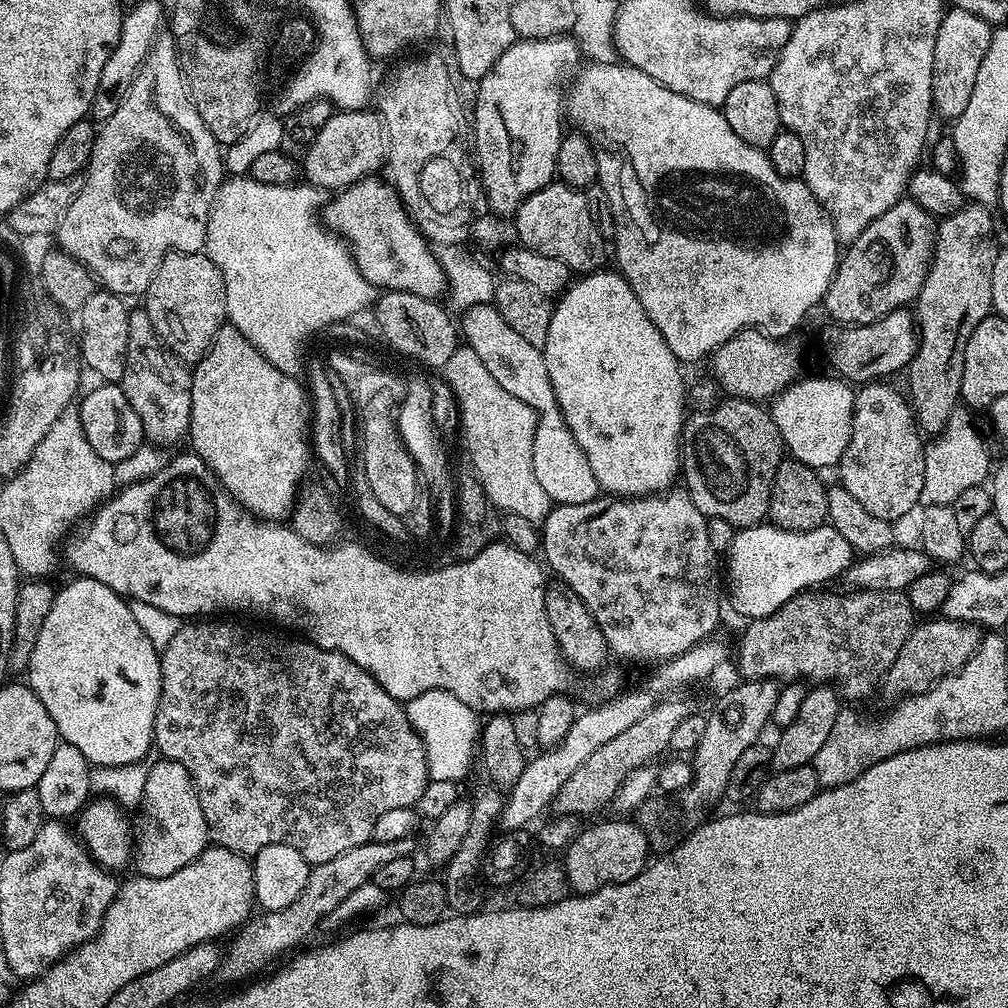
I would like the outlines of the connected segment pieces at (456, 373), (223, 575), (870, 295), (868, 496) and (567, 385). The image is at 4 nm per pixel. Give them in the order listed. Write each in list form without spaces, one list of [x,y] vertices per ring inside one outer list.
[[[457,346],[454,354],[444,363],[442,379],[449,384],[460,409],[459,431],[472,459],[472,468],[480,479],[479,487],[493,509],[509,516],[526,518],[539,525],[548,517],[554,505],[552,499],[538,486],[534,478],[534,438],[536,412],[514,394],[502,390],[497,380],[486,370],[482,358],[467,346]]]
[[[173,455],[172,461],[162,470],[158,470],[158,474],[121,487],[91,513],[93,516],[88,529],[68,548],[68,564],[76,571],[73,573],[77,577],[88,576],[92,580],[102,582],[102,586],[110,586],[110,590],[122,597],[138,602],[150,602],[150,606],[158,606],[158,610],[166,610],[166,614],[181,618],[212,618],[215,617],[212,616],[215,612],[236,611],[268,615],[284,628],[297,628],[300,631],[297,633],[303,639],[318,647],[340,652],[350,658],[355,664],[362,666],[362,670],[369,672],[380,683],[382,690],[386,690],[386,694],[401,702],[413,700],[418,694],[426,694],[426,690],[446,690],[454,694],[458,702],[466,702],[466,706],[473,708],[477,714],[511,714],[522,708],[539,709],[540,704],[546,702],[546,698],[557,695],[563,689],[560,687],[564,684],[566,665],[554,638],[554,630],[550,630],[550,618],[546,618],[545,569],[539,559],[532,560],[536,558],[518,550],[513,544],[493,542],[482,549],[484,556],[472,557],[472,564],[464,564],[464,568],[448,568],[448,572],[439,572],[437,568],[403,572],[360,544],[311,544],[303,540],[287,523],[258,518],[255,512],[248,511],[227,492],[224,483],[213,474],[211,466],[201,456],[187,455]]]
[[[911,198],[898,201],[886,214],[874,218],[855,241],[847,245],[836,265],[832,285],[826,290],[822,308],[840,326],[869,324],[886,314],[907,309],[926,282],[928,267],[936,249],[937,217],[932,216]]]
[[[873,382],[865,384],[855,393],[856,402],[853,410],[853,433],[850,434],[849,445],[842,454],[838,471],[839,483],[858,502],[862,502],[864,509],[874,518],[882,518],[889,522],[897,522],[903,516],[912,512],[912,507],[919,505],[919,494],[923,486],[923,466],[925,441],[916,423],[916,414],[912,410],[909,397],[903,391],[891,388],[888,382]]]
[[[597,270],[581,275],[573,279],[562,295],[555,301],[552,317],[550,318],[550,334],[546,338],[546,346],[542,350],[546,370],[550,374],[550,382],[554,386],[554,394],[558,398],[561,410],[564,411],[568,425],[574,434],[576,441],[586,454],[586,462],[590,462],[590,470],[594,470],[594,478],[600,483],[605,493],[615,494],[617,497],[646,496],[659,494],[673,487],[672,479],[677,479],[682,468],[682,433],[686,423],[686,411],[684,412],[684,396],[686,400],[686,384],[680,377],[681,361],[666,346],[666,338],[658,334],[658,326],[646,318],[646,310],[642,310],[642,302],[634,294],[634,290],[628,281],[620,275],[619,271]]]

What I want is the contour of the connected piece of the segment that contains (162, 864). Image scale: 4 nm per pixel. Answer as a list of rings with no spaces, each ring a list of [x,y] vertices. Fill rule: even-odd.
[[[160,758],[157,761],[156,765],[153,763],[148,769],[142,805],[144,817],[140,820],[140,828],[138,824],[138,835],[134,840],[134,860],[135,864],[137,863],[135,871],[139,875],[166,878],[170,874],[182,870],[182,866],[194,862],[194,858],[198,858],[198,854],[202,854],[204,849],[209,847],[210,837],[206,818],[202,814],[202,806],[198,802],[196,785],[192,783],[192,775],[188,773],[186,766],[182,766],[176,760]]]

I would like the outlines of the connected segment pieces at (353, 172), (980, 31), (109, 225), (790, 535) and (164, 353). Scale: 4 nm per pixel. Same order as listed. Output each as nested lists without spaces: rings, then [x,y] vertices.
[[[333,111],[330,122],[322,126],[320,137],[303,153],[302,172],[307,183],[321,189],[343,190],[359,180],[375,177],[385,167],[388,158],[388,132],[379,111]]]
[[[961,8],[945,11],[938,26],[934,42],[934,70],[932,71],[932,106],[948,118],[955,118],[966,110],[970,102],[970,93],[974,91],[974,78],[978,78],[978,66],[990,50],[993,25],[987,23],[978,14],[972,14]]]
[[[161,35],[160,39],[156,41],[150,54],[144,60],[144,64],[138,70],[122,106],[118,106],[118,110],[114,110],[114,114],[110,114],[110,118],[99,125],[94,150],[90,154],[90,162],[83,177],[82,190],[79,192],[78,198],[74,198],[74,202],[70,202],[70,210],[66,210],[62,222],[57,226],[54,240],[60,243],[57,244],[59,251],[64,252],[67,256],[72,256],[92,273],[103,291],[112,292],[115,296],[125,298],[139,297],[150,286],[154,274],[158,274],[158,266],[162,266],[164,257],[169,252],[199,252],[203,249],[212,203],[218,194],[220,185],[226,179],[225,157],[222,155],[221,144],[216,141],[214,134],[210,134],[210,130],[206,130],[206,122],[202,122],[198,110],[192,105],[192,97],[188,94],[184,71],[180,68],[180,56],[176,52],[176,42],[171,35]]]
[[[764,522],[759,526],[753,526],[751,528],[741,528],[737,531],[736,537],[732,540],[732,545],[728,548],[726,553],[726,596],[732,599],[732,608],[740,616],[745,616],[745,621],[751,622],[753,620],[761,620],[764,616],[774,614],[780,609],[783,604],[790,602],[794,597],[801,595],[809,590],[815,589],[815,584],[824,584],[827,580],[843,577],[844,572],[848,568],[848,565],[852,563],[854,559],[854,550],[850,546],[850,542],[846,542],[846,538],[842,538],[842,534],[838,534],[838,530],[831,526],[821,526],[814,530],[806,530],[805,532],[791,532],[785,528],[777,528],[771,523]]]
[[[142,306],[128,313],[130,318],[130,346],[126,350],[126,374],[118,381],[126,394],[134,414],[142,418],[145,437],[153,445],[168,446],[179,436],[188,436],[192,417],[192,374],[189,365],[169,350],[164,339],[154,330],[150,314]]]

